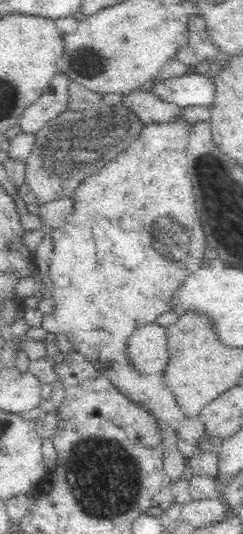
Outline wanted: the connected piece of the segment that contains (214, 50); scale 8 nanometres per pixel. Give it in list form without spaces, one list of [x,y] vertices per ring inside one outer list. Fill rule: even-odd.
[[[193,17],[191,19],[190,34],[189,48],[181,52],[177,58],[180,62],[186,66],[197,65],[200,62],[210,62],[219,57],[220,46],[212,43],[203,18]]]

